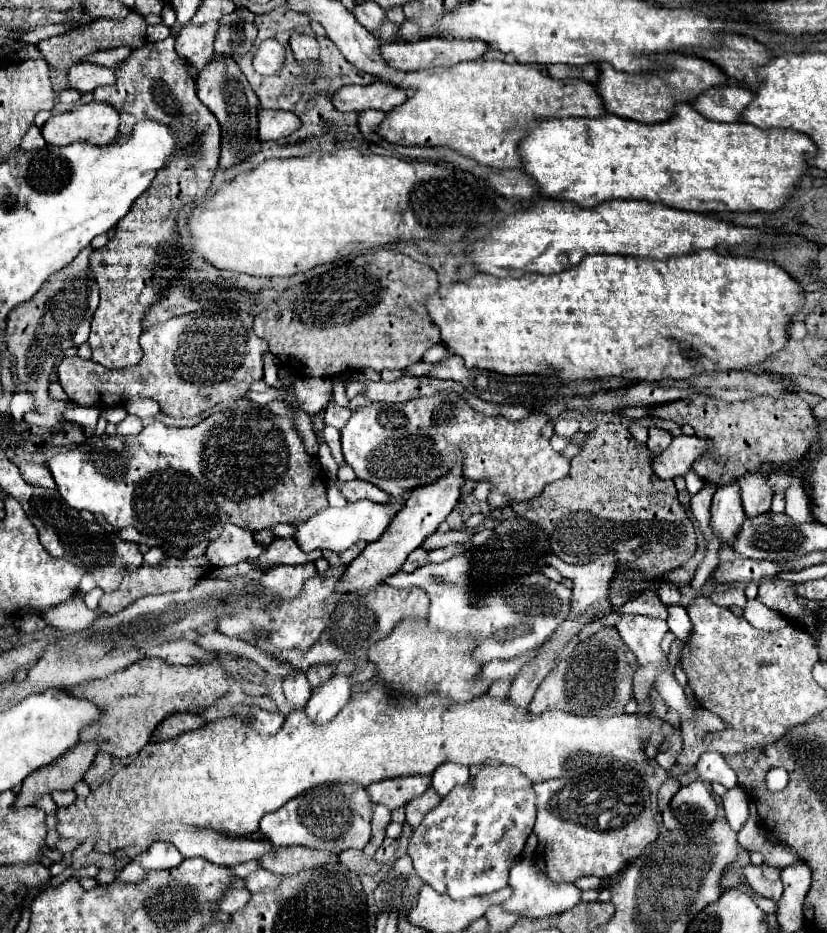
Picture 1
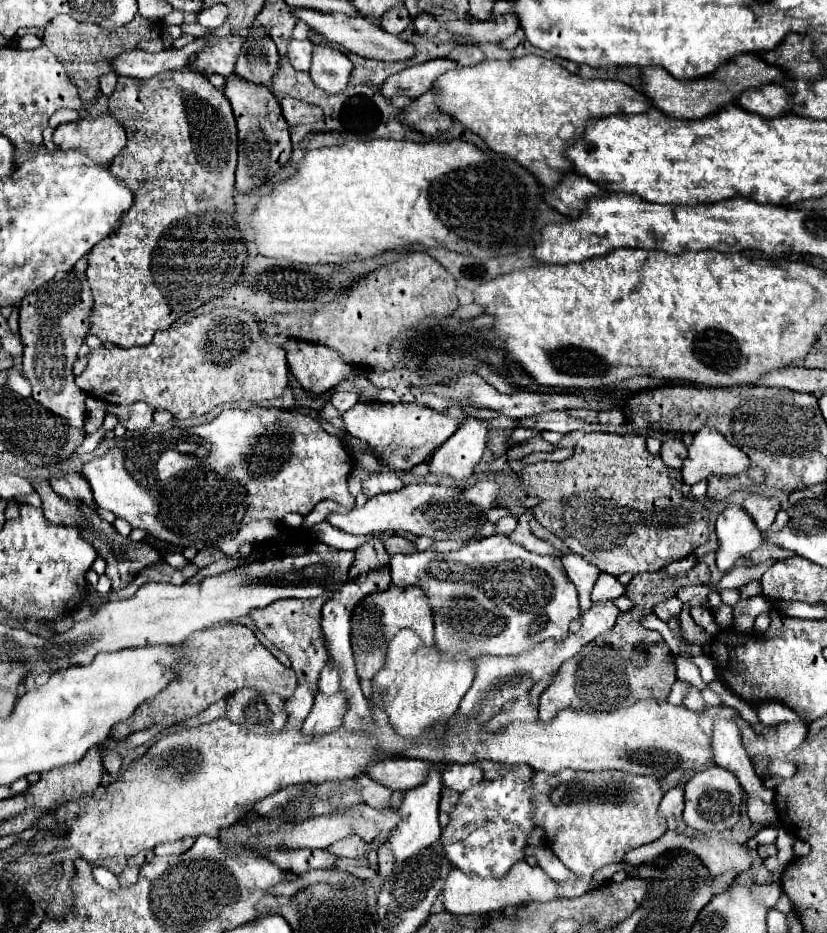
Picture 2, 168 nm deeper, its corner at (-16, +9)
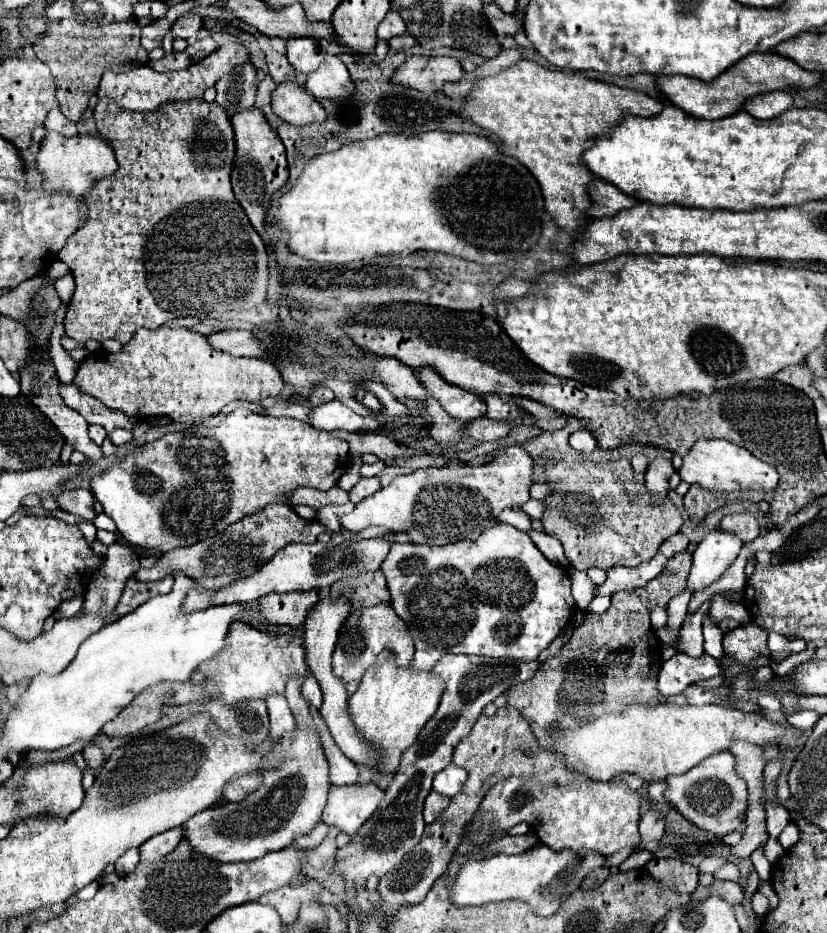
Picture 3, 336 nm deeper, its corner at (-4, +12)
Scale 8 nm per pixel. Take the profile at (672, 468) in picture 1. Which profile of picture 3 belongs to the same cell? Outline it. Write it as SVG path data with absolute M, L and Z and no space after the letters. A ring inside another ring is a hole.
M698 439L692 449L686 453L684 463L678 471L680 479L686 483L704 485L710 491L746 491L746 489L760 489L768 491L778 485L778 473L774 467L756 459L748 449L738 447L724 439Z

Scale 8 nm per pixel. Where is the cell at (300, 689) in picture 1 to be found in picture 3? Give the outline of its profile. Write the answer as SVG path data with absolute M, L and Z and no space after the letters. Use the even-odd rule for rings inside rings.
M272 695L266 703L270 713L270 735L272 739L280 739L286 731L294 729L294 715L284 695Z

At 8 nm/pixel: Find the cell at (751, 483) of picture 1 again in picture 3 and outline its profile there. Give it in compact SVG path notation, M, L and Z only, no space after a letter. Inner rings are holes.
M738 511L738 513L726 515L720 523L720 529L728 531L728 533L736 533L746 543L746 541L754 541L758 537L760 523L752 511Z

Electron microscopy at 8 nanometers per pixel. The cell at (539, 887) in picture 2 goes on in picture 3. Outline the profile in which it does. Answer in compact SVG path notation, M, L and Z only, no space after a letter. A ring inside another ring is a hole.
M538 845L522 855L498 853L484 861L470 859L460 865L458 873L452 879L450 901L456 907L466 907L466 905L498 903L506 899L522 899L528 901L528 905L536 915L548 917L556 913L562 901L580 887L580 881L596 867L602 867L602 863L604 857L600 857L600 853L574 855L568 849L556 853L546 845Z

